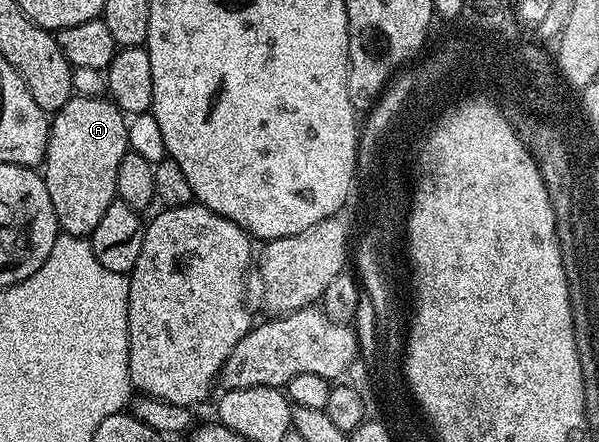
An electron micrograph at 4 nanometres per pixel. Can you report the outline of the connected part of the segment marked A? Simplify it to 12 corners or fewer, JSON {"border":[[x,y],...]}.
{"border":[[74,94],[52,116],[43,178],[57,226],[92,236],[117,198],[127,116]]}

